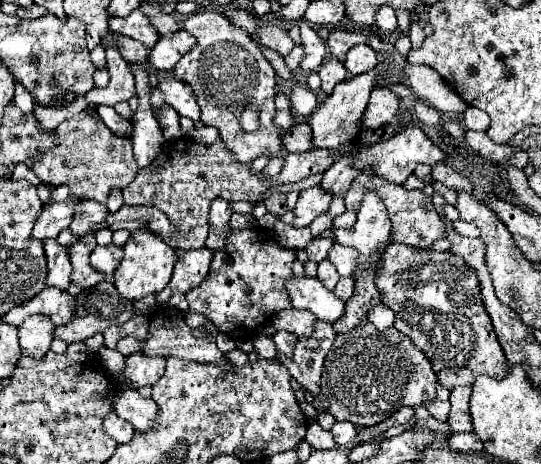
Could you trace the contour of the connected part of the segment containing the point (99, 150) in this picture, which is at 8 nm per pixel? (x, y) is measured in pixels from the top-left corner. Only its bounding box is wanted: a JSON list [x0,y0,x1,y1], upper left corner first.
[32,114,140,204]

